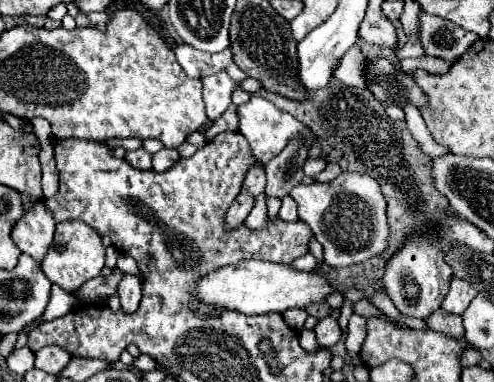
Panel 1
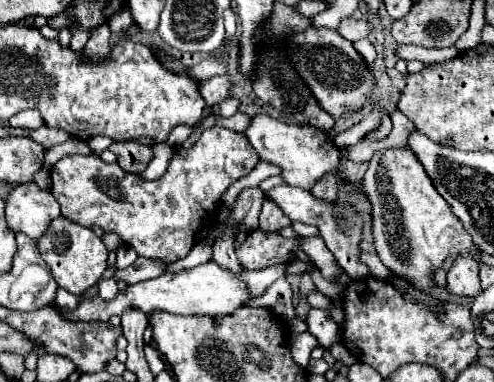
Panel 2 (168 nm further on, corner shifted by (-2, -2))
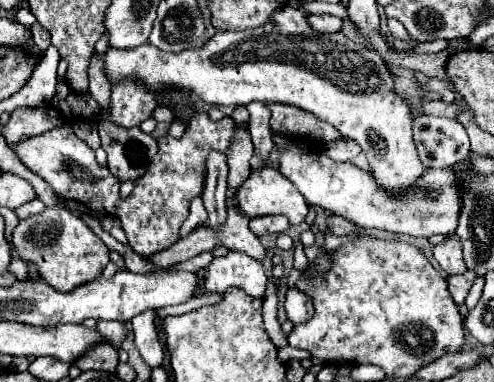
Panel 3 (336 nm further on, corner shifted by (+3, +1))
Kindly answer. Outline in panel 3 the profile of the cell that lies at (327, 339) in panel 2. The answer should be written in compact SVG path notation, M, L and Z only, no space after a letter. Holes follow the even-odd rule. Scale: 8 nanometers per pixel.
M289 288L287 296L285 296L285 310L287 316L293 324L305 324L313 318L315 308L313 308L313 300L311 296L299 292L297 288Z

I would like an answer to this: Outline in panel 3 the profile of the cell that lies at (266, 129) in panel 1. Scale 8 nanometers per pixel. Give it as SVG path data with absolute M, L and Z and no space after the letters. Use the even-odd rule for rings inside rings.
M273 132L273 142L281 150L281 174L297 186L297 190L305 196L309 204L327 208L333 214L353 220L357 226L363 228L381 228L409 236L429 238L433 234L453 234L457 228L461 190L457 176L447 168L427 168L425 174L407 190L407 194L393 196L377 188L367 170L361 170L351 162L335 162L327 154L323 154L319 146L303 150L301 142L289 138L283 132Z

